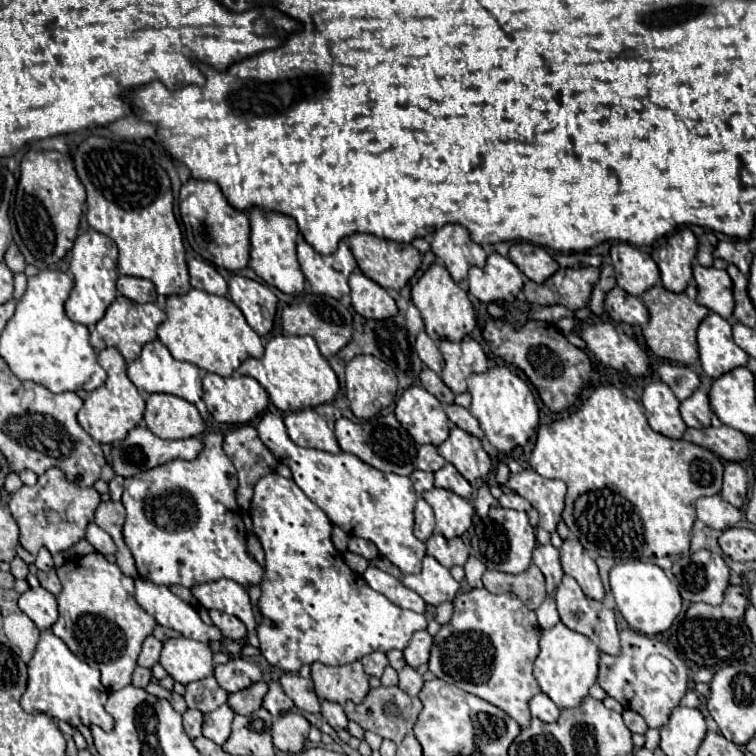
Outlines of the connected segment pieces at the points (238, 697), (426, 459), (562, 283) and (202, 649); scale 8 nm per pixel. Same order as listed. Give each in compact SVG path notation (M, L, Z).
M264 681L254 683L252 687L232 693L228 697L228 705L240 715L250 715L252 711L258 711L262 707L262 699L264 699L266 691L268 691L268 685Z
M422 445L418 449L418 463L416 467L422 469L422 471L438 471L440 467L444 467L446 461L444 457L436 451L434 445Z
M594 267L560 269L542 284L525 280L522 290L526 299L534 305L564 305L570 311L576 311L588 305L598 275L600 269Z
M188 637L168 639L160 653L160 665L174 681L180 681L182 685L188 685L214 673L210 647Z

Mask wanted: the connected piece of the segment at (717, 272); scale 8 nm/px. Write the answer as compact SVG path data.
M694 265L694 279L698 285L696 301L710 311L718 313L724 319L732 317L734 299L732 299L732 279L726 271L716 267Z

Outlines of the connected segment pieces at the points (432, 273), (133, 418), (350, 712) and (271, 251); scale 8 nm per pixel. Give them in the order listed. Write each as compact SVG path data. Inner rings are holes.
M434 263L428 267L428 271L412 287L412 303L418 307L418 311L424 319L426 333L436 335L438 339L448 339L448 341L458 343L464 335L472 333L472 329L476 327L476 313L468 299L468 293L462 291L452 281L452 277L444 265Z
M106 347L98 353L98 363L106 369L108 379L102 387L94 389L88 399L84 401L82 409L78 411L78 421L82 425L82 429L98 443L114 443L120 441L128 435L130 429L134 429L138 425L138 421L142 421L144 415L144 397L138 393L138 389L134 387L134 383L128 379L126 375L126 361L120 355L120 351L116 351L116 347Z
M378 687L378 689L370 689L366 699L356 705L352 701L348 701L344 705L346 717L356 721L362 729L378 733L384 739L392 739L396 745L404 739L404 735L408 735L422 711L422 703L418 697L410 697L404 691L400 691L398 687Z
M252 209L248 213L248 217L250 217L250 227L252 227L250 267L254 269L254 273L260 279L264 279L266 285L280 289L282 293L288 293L288 295L302 293L306 279L304 279L300 265L298 265L298 259L296 259L296 237L298 237L296 221L292 217L262 211L262 209Z

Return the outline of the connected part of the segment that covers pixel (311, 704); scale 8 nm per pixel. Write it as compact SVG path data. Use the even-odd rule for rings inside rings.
M284 673L280 677L280 683L284 687L284 693L294 701L294 705L300 711L308 713L320 713L320 699L314 693L312 679L304 679L296 673Z

